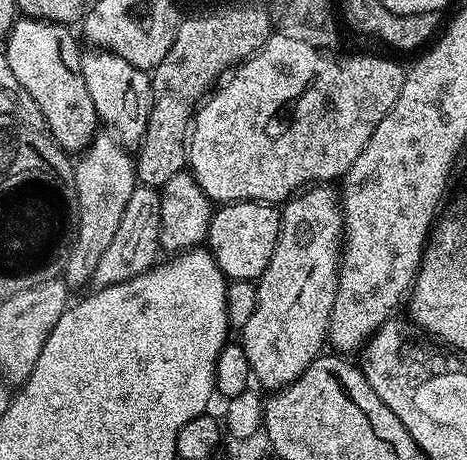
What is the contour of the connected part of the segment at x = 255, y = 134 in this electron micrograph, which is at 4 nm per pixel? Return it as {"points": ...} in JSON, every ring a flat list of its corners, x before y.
{"points":[[277,32,271,33,270,39,253,56,241,63,199,105,192,119,188,135,188,169,200,184,202,191,210,197,211,203,285,203,287,199,299,193,303,188,309,188,315,184,330,184,345,175,346,169,353,164,356,156,360,156,360,152,364,152,364,144,368,144,368,140,372,140,372,132,376,132,376,124,380,124,380,120,384,120,384,116,388,116,392,104,396,104,396,96,400,96,400,88,405,79,406,70,403,67,398,67,390,58,377,58,374,54,342,54,337,58,334,52,327,52,325,49,312,44,304,44,304,40,292,40,292,36,284,36]]}

